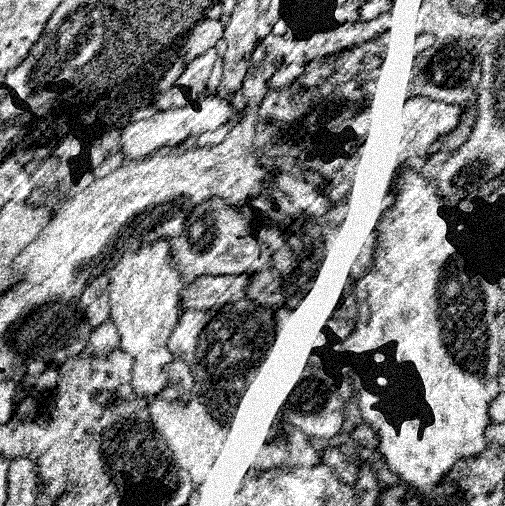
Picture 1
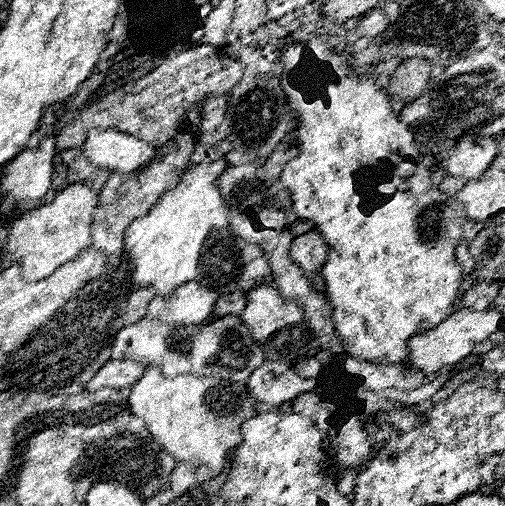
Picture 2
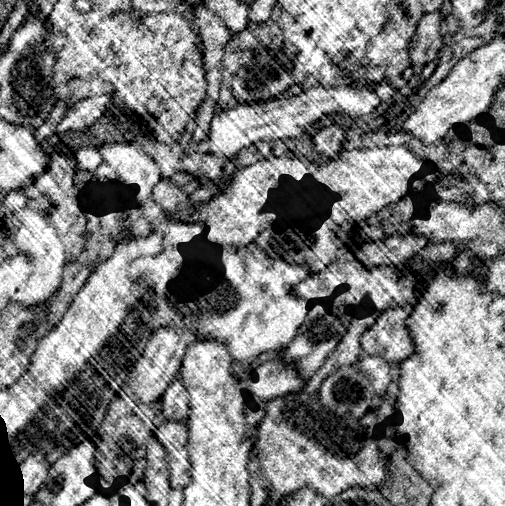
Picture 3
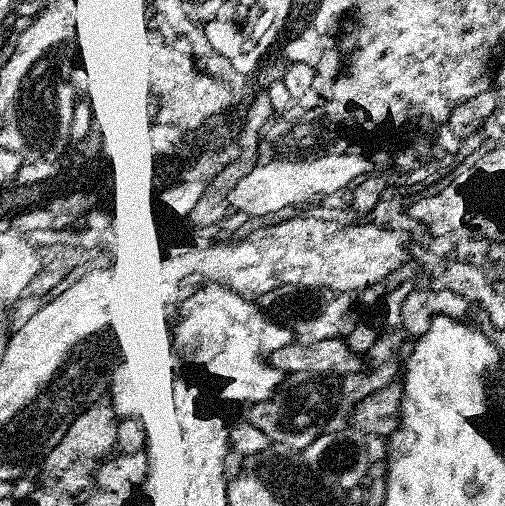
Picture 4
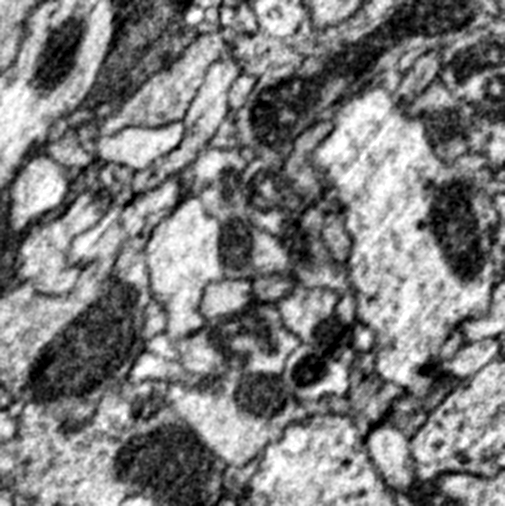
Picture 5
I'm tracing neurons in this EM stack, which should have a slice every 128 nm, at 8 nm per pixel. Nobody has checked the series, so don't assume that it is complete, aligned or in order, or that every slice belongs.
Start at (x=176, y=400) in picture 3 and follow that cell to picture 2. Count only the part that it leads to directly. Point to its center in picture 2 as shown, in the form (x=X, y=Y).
(x=139, y=303)

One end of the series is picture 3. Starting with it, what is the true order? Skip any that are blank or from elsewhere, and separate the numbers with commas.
3, 4, 1, 5, 2

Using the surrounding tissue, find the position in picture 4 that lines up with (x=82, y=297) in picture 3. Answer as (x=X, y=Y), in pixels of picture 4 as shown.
(x=26, y=337)

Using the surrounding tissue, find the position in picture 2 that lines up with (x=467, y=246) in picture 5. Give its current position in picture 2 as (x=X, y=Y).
(x=444, y=266)

